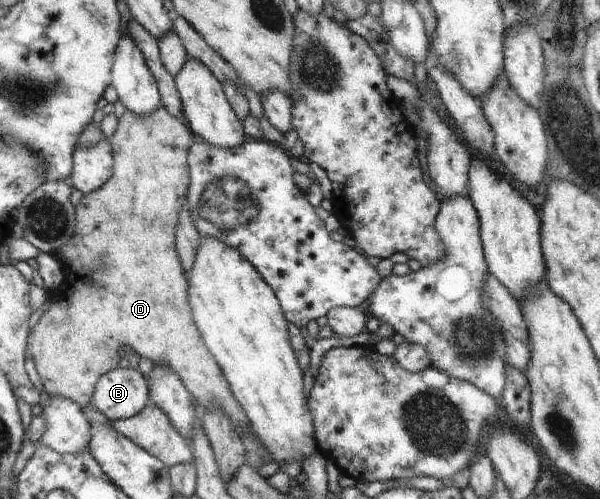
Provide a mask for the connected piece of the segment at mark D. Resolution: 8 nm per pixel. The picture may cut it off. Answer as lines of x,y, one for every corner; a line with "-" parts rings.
162,106
156,108
151,115
146,116
138,116
132,111
126,109
122,116
117,119
117,128
109,140
114,157
113,175
102,188
84,195
84,198
81,198
80,202
75,205
76,220
74,236
70,237
69,241
64,246
60,246
58,250
52,252
52,254
56,256
56,260
60,262
65,279
58,290
46,291
46,295
47,293
50,293
50,296
52,296
53,302
50,309
45,311
35,327
29,332
27,347
31,372
40,388
47,392
50,397
61,396
69,398
84,409
88,404
93,402
93,392
99,378
103,374
114,370
122,364
118,357
118,349
120,346
132,346
139,356
148,358
148,360
152,360
154,363
166,363
171,370
179,376
179,379
186,387
186,390
191,394
192,398
197,400
197,403
200,403
203,406
204,410
206,407
220,407
221,409
224,409
228,413
229,419
232,419
233,423
237,426
236,430
238,431
238,434
243,438
247,450
246,463
253,466
258,471
257,465
260,458
263,458
265,461
270,461
270,458
268,457
268,453
263,447
263,444
257,439
255,433
251,432
250,428
249,433
254,435
252,439
245,438
242,434
240,424
245,423
249,425
247,416
243,411
243,408
238,404
238,401
234,398
234,395
231,393
220,365
217,364
214,355
209,351
204,339
201,338
200,331
193,319
192,309
189,303
187,276
183,270
183,266
181,265
177,253
177,224
181,208
185,202
186,192
184,192
183,189
187,189
190,182
190,171
187,165
187,160
188,151
190,150
191,144
194,142
194,134
185,121
170,116

